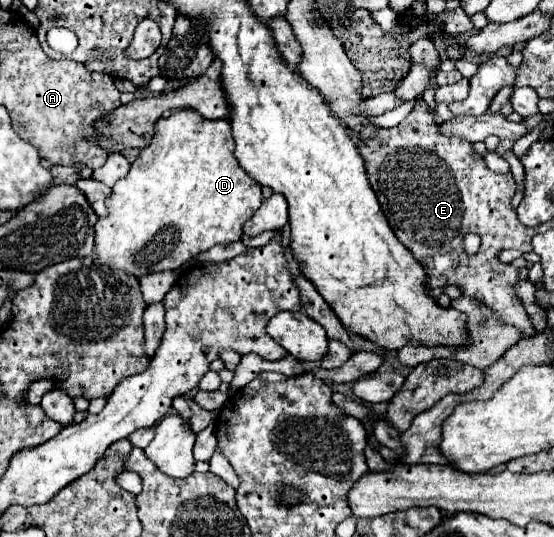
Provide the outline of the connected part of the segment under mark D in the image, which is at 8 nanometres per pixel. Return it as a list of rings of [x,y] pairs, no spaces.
[[[175,110],[169,118],[159,118],[151,142],[139,150],[127,176],[113,186],[105,200],[109,214],[95,224],[93,258],[141,278],[151,272],[177,270],[181,264],[193,260],[215,244],[231,244],[239,240],[243,224],[261,206],[263,196],[261,186],[235,160],[233,148],[235,142],[227,118],[207,120],[195,110]]]

